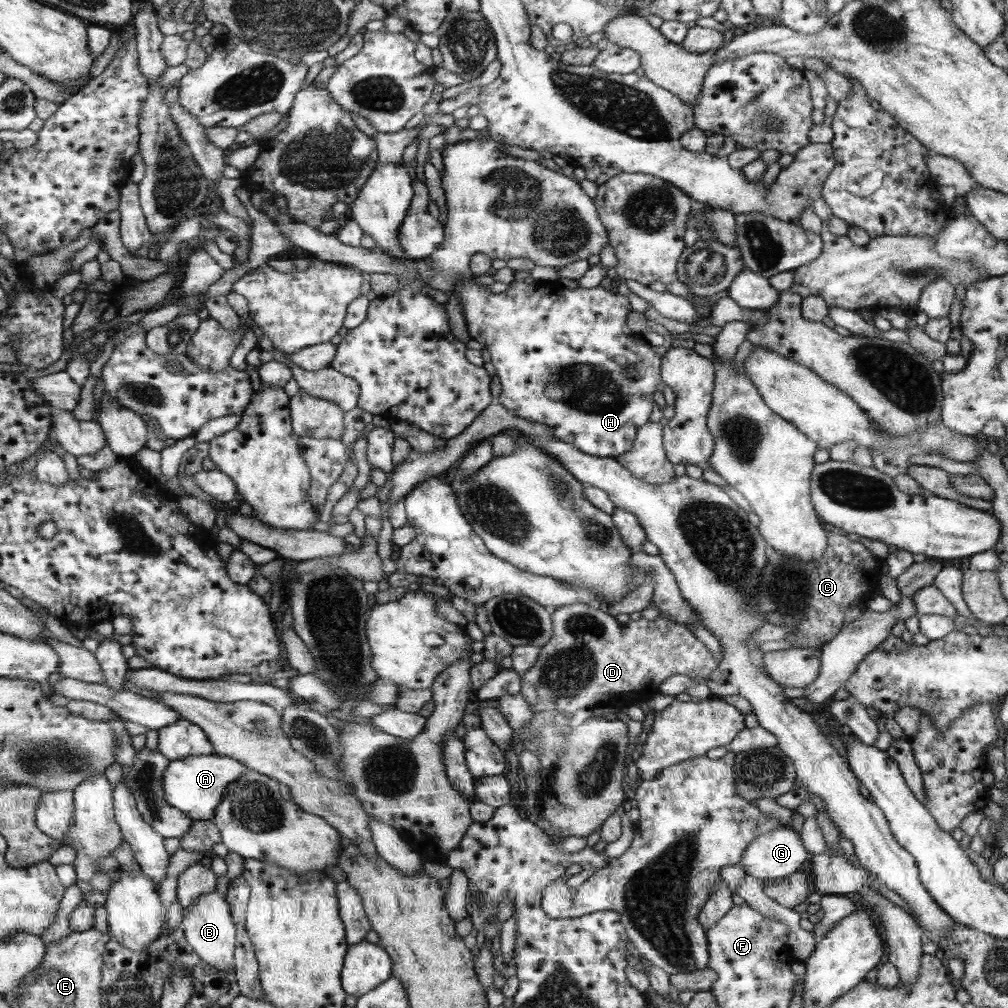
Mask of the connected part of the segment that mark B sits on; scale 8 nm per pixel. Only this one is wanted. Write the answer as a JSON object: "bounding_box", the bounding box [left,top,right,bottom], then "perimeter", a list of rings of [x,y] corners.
{"bounding_box":[179,888,236,972],"perimeter":[[[215,888],[201,894],[197,901],[184,908],[182,924],[179,926],[191,947],[206,964],[213,966],[219,972],[229,972],[235,969],[234,953],[236,942],[236,925],[231,917],[231,907],[222,891]]]}

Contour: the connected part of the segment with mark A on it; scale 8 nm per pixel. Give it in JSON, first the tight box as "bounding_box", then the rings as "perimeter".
{"bounding_box":[163,754,247,820],"perimeter":[[[209,754],[186,757],[171,761],[163,774],[163,787],[166,799],[178,810],[184,811],[192,820],[212,820],[215,810],[222,804],[228,786],[247,772],[247,766],[235,758]]]}

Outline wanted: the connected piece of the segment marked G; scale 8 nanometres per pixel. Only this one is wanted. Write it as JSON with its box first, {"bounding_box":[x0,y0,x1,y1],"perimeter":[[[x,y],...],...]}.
{"bounding_box":[739,826,810,882],"perimeter":[[[781,826],[753,841],[743,854],[743,860],[739,865],[750,876],[768,882],[790,877],[791,874],[800,871],[800,868],[806,864],[806,860],[810,860],[810,855],[807,847],[803,845],[802,836],[790,827]]]}

